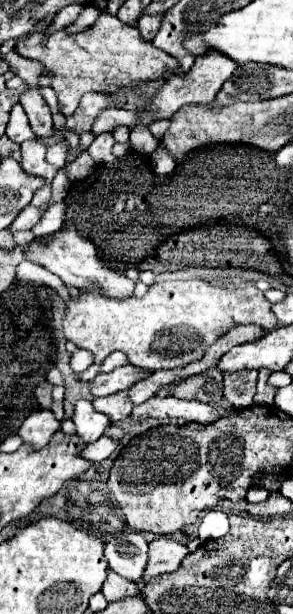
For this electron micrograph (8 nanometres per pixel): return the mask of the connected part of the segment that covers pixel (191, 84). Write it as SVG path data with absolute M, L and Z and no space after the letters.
M208 52L208 56L200 56L200 60L194 62L192 70L184 76L172 76L166 80L162 90L142 108L142 126L148 126L154 120L170 118L176 110L180 110L186 104L208 104L214 100L222 84L232 76L232 72L238 68L236 62L228 60L228 56L220 56L220 52Z

